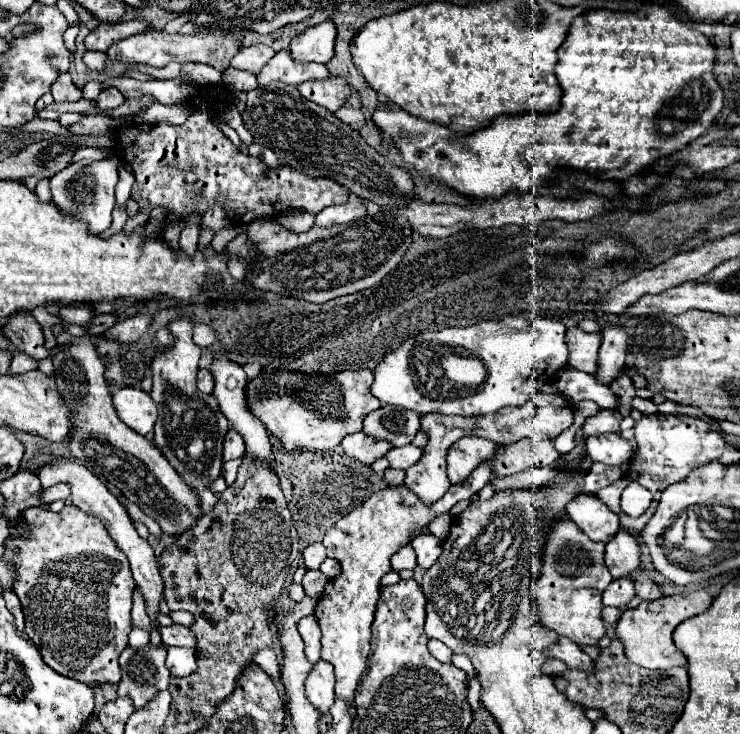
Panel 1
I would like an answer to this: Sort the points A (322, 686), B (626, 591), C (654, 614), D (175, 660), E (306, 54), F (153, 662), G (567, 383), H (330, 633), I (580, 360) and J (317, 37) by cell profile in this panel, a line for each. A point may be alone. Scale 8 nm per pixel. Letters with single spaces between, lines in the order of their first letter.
A
B
C
D
E J
F
G
H
I

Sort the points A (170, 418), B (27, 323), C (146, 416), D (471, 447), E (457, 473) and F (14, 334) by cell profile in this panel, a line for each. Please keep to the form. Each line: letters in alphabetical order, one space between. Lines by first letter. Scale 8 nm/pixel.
A
B F
C
D E

